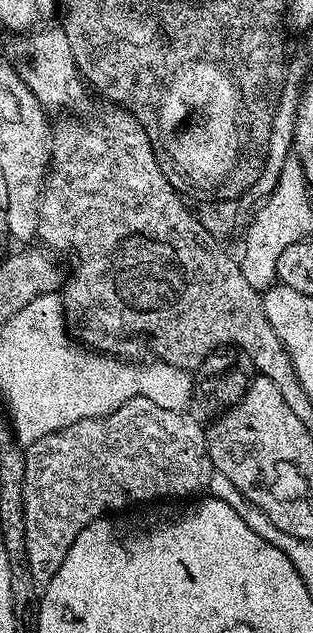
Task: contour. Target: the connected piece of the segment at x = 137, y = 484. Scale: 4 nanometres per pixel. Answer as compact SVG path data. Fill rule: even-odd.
M136 397L123 407L111 411L102 417L92 417L91 419L79 419L79 423L71 423L71 427L63 427L59 431L51 431L51 435L43 435L35 443L31 443L24 450L26 470L23 474L22 495L25 504L25 523L26 523L26 559L30 564L31 575L34 577L38 586L44 587L49 584L49 580L63 567L63 559L67 559L67 551L71 551L71 543L79 539L79 531L87 527L93 521L102 520L106 515L114 511L125 511L128 505L133 505L136 501L161 501L164 497L189 497L192 493L208 490L209 480L215 472L209 452L205 446L205 429L189 411L179 409L168 409L159 407L159 403L151 403L151 399Z

